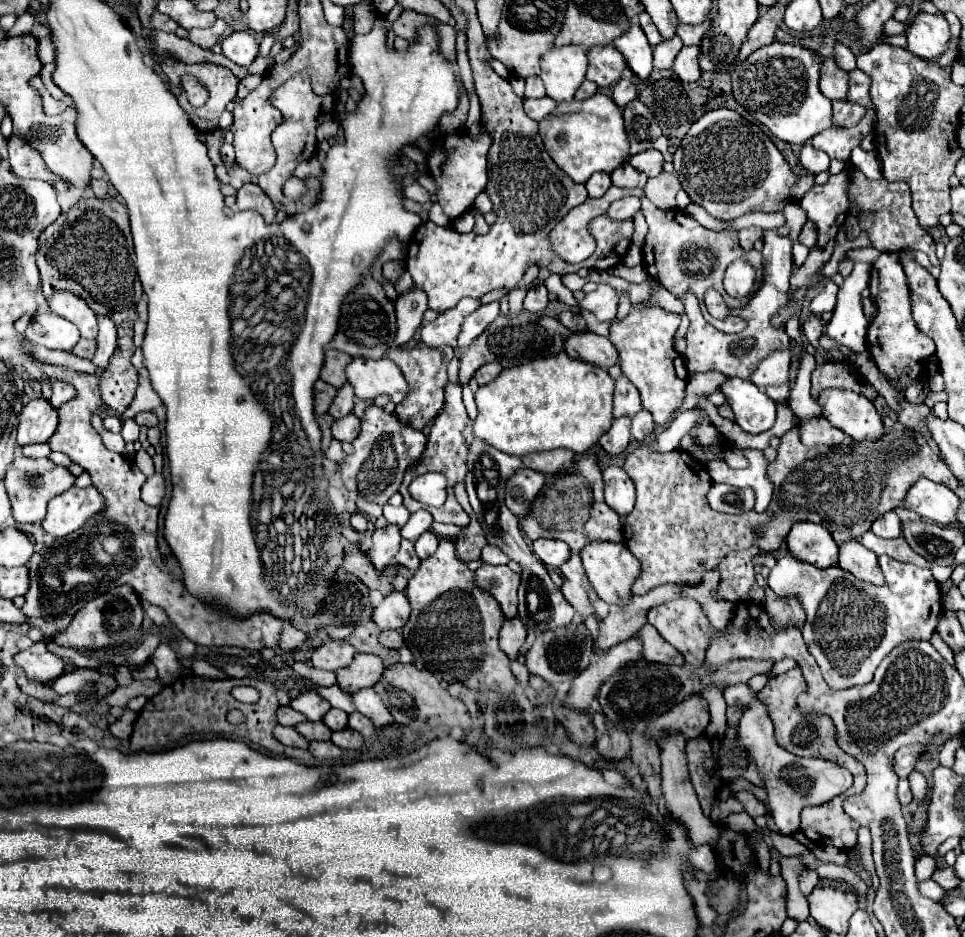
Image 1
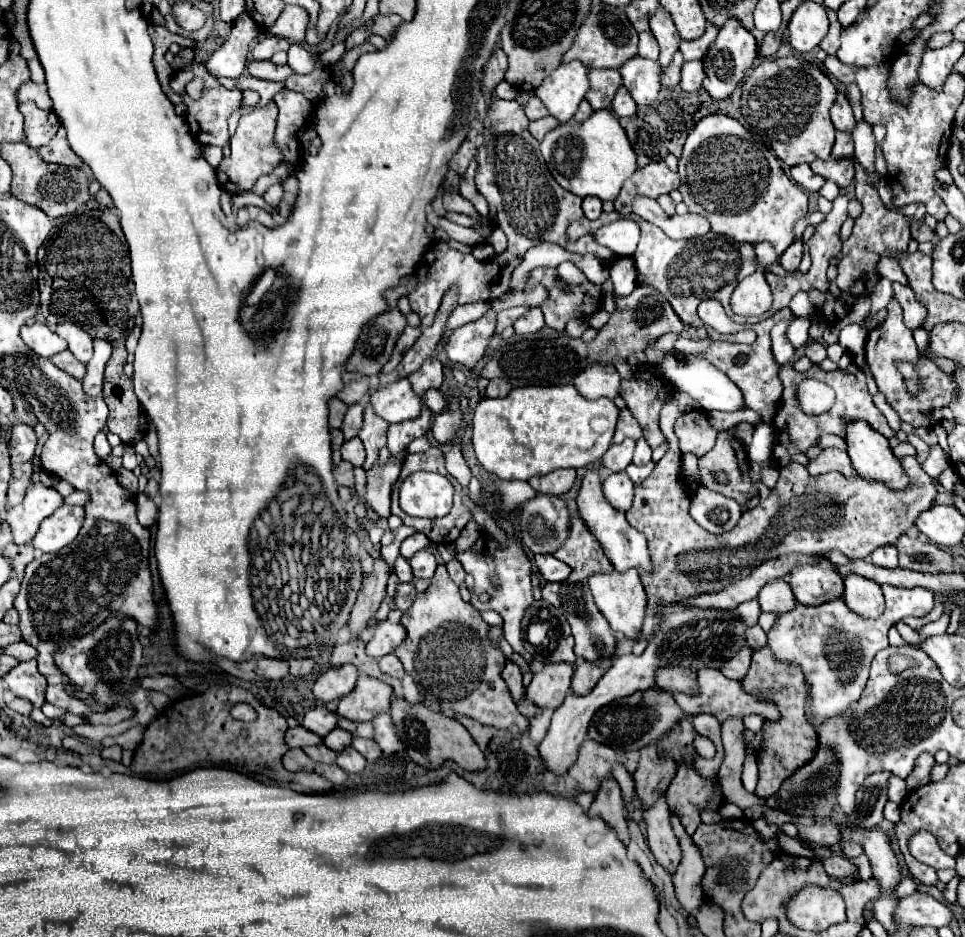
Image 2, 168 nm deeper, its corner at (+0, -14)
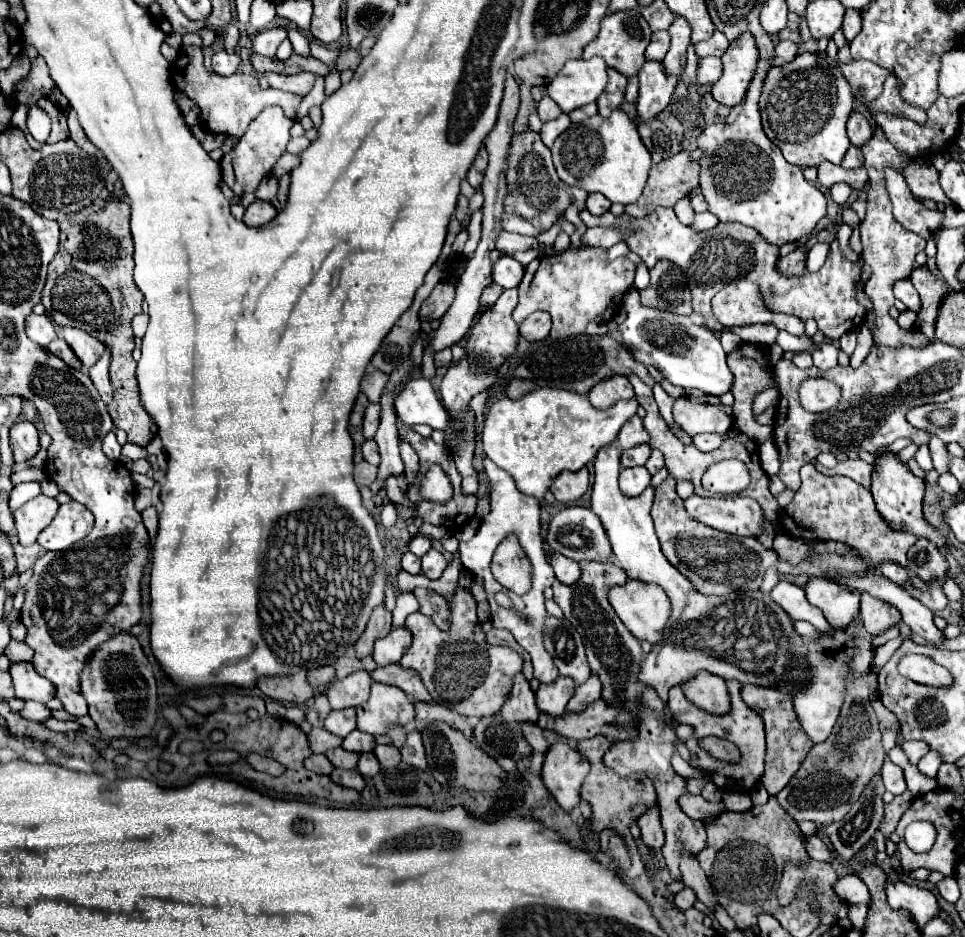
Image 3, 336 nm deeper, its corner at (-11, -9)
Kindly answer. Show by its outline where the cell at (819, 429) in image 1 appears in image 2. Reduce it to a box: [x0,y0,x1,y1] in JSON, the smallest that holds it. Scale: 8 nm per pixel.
[807,448,855,476]

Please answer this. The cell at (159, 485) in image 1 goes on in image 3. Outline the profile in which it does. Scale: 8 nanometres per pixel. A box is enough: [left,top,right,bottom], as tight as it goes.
[142,507,158,539]

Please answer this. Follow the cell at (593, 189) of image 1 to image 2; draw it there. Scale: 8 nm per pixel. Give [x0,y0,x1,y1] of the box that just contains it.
[583,196,603,220]

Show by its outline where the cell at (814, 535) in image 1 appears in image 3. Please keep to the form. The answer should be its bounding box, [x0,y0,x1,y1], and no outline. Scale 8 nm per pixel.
[806,577,860,629]

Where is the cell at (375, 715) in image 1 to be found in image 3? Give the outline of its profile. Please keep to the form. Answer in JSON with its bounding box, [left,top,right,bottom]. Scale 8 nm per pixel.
[402,731,428,771]

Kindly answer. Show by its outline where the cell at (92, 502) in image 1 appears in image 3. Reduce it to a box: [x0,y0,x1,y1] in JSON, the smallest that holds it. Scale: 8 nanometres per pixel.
[38,501,94,551]

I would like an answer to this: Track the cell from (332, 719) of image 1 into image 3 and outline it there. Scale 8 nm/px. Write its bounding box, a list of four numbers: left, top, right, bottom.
[342,731,376,753]

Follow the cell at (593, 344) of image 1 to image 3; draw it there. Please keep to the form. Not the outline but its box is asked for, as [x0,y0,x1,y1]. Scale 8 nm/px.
[586,375,634,409]

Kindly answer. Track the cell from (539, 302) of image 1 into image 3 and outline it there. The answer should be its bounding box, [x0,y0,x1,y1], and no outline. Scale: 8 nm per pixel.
[520,311,550,341]

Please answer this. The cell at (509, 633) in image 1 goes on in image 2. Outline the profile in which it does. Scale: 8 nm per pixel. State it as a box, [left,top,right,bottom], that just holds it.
[501,660,525,702]

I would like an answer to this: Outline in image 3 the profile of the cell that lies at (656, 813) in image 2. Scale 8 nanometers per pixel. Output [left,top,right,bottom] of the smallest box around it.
[680,853,718,913]

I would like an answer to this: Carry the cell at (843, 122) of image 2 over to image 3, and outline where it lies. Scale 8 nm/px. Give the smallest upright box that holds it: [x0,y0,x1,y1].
[848,113,872,147]

